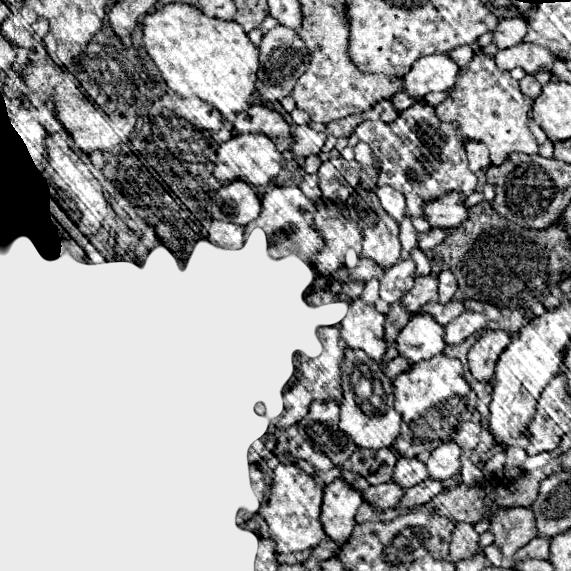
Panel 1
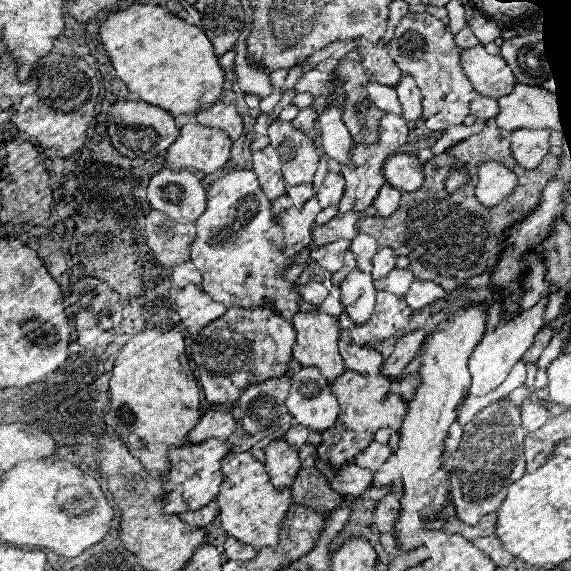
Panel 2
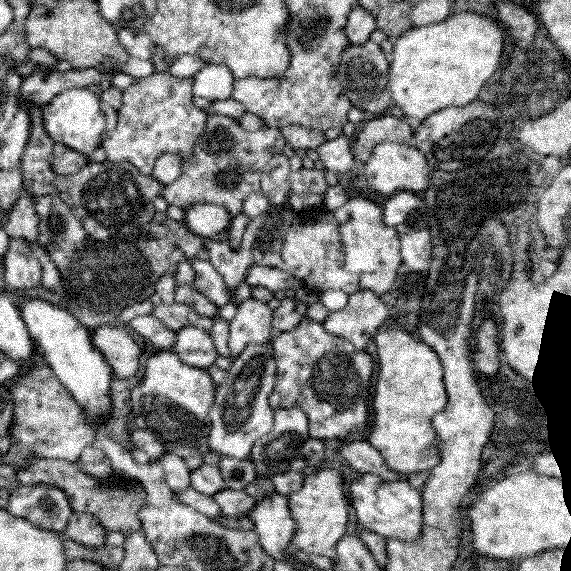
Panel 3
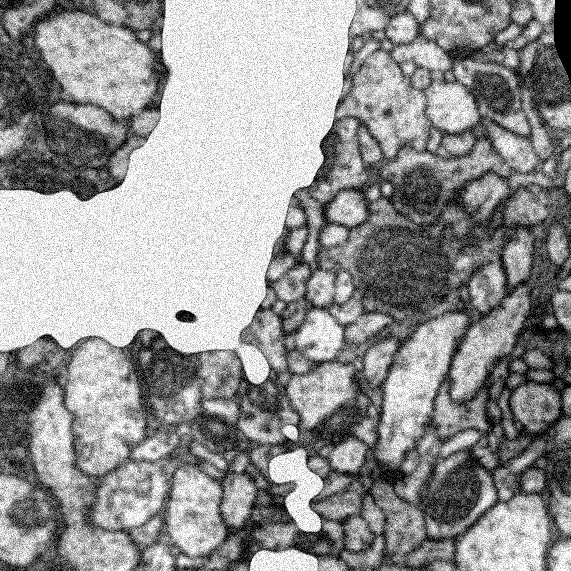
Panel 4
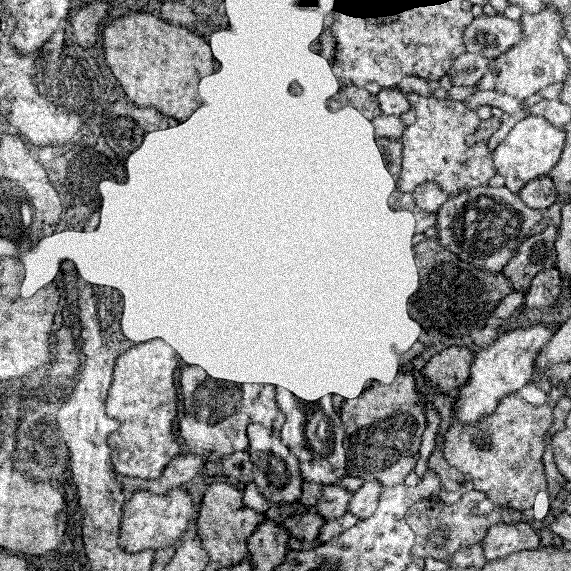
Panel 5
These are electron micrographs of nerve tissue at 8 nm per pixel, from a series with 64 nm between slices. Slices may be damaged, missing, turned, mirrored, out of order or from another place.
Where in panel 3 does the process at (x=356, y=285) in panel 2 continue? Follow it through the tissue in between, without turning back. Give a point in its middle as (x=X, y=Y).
(x=195, y=348)

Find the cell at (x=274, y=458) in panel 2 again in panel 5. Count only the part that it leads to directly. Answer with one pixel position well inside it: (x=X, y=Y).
(x=268, y=547)

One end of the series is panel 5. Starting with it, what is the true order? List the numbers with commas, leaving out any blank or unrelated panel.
5, 3, 1, 4, 2

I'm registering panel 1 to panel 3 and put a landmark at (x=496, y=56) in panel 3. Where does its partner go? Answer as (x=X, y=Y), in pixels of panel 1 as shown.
(x=146, y=47)

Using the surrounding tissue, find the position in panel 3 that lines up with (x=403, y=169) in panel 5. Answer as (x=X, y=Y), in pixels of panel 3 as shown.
(x=199, y=149)

